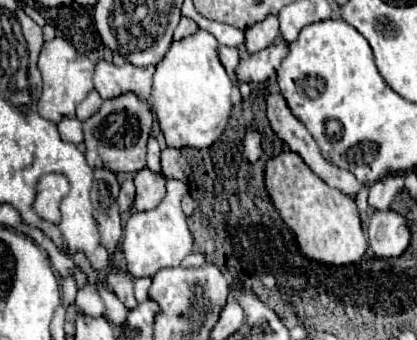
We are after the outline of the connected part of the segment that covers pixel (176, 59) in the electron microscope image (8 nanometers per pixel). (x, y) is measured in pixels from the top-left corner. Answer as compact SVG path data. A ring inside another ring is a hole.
M206 29L174 41L154 71L154 87L150 105L158 117L160 129L170 147L196 147L206 149L214 143L230 117L232 111L232 79L218 59L218 41Z

